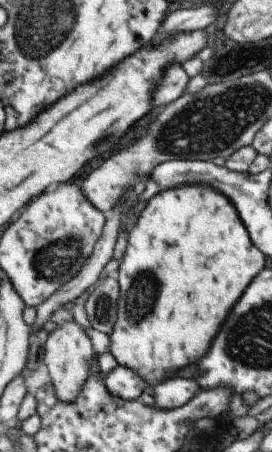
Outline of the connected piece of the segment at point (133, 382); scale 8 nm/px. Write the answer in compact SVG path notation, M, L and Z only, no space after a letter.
M115 366L102 380L105 389L122 400L136 400L147 386L143 379L123 366Z

